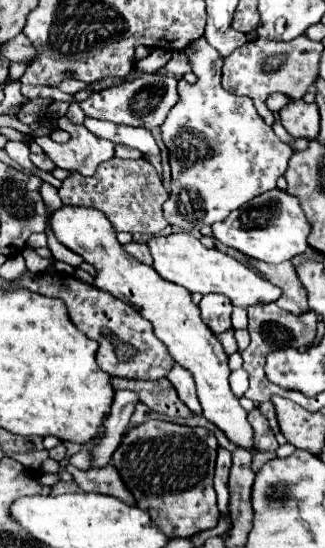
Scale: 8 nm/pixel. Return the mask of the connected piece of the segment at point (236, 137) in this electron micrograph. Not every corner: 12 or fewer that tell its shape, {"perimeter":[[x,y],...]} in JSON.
{"perimeter":[[200,38],[198,82],[162,124],[190,232],[274,190],[294,152],[250,98],[220,86]]}

